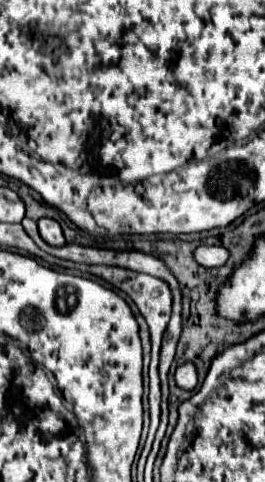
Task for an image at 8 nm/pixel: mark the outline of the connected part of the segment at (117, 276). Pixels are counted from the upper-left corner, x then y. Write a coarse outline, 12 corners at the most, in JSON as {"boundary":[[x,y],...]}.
{"boundary":[[97,265],[97,277],[127,293],[151,333],[149,439],[159,427],[159,347],[171,315],[165,281]]}

